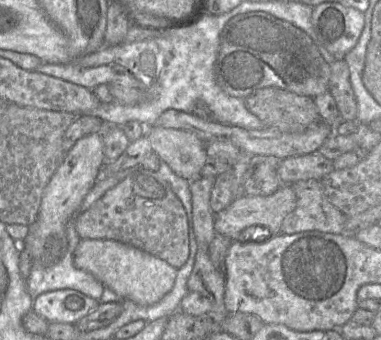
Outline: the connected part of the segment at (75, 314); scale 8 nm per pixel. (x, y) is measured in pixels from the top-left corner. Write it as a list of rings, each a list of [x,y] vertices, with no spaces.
[[[60,289],[38,295],[33,301],[32,309],[48,322],[75,324],[99,304],[99,300],[78,290]]]

